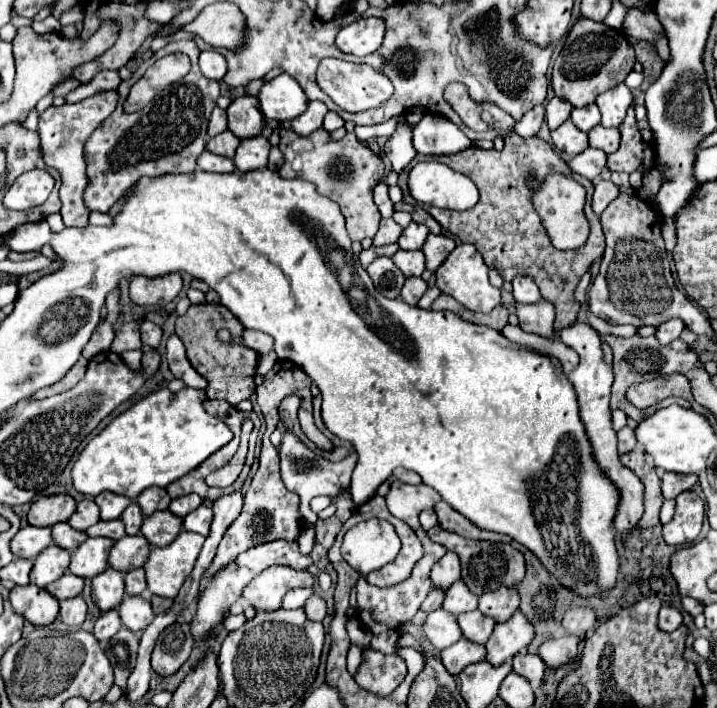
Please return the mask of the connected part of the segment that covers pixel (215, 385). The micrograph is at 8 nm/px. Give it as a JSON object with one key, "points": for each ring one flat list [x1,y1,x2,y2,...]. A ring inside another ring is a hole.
{"points":[[191,305,189,311,183,317,177,317,175,323,175,333,181,337,185,349,187,349,187,359,191,361,193,369,203,375,211,385,207,385,205,393,208,399,223,399,235,407,235,405,249,399,255,389,253,383,253,369,257,365,257,355,255,351,247,347,239,347,235,341,233,343,223,343,219,339,219,331,229,329,231,337,241,337,243,329,239,319,223,305]]}

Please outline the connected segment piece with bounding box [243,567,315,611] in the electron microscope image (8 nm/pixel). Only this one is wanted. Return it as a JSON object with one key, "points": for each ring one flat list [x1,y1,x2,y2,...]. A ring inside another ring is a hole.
{"points":[[269,567,259,573,245,589,243,597,261,611,279,609,283,595,295,587,313,587,315,579,309,571,291,571,291,567]]}

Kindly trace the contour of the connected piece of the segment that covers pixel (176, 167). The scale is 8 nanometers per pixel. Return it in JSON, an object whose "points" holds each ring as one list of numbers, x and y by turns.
{"points":[[171,41,155,55,185,53,191,59,191,71,187,77,161,91,145,109,137,113,125,113,123,103,133,85,133,77,119,85,119,105,107,117,107,123,99,125,85,143,87,175,91,179,85,191,85,203,91,211,107,213,113,203,125,197,141,177,163,177,195,171,197,157,205,149,205,135,211,109,219,97,219,81,205,79,197,67,199,47,195,41]]}

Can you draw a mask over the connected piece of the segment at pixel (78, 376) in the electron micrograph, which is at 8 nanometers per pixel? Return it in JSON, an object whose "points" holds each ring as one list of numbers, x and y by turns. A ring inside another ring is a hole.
{"points":[[81,357,79,363,75,363,75,367,71,367,71,371,69,371,69,373,67,373,59,383,55,383,55,385,51,385,51,387,45,387,43,391,37,391,35,395,31,395,31,401,41,401,41,399,51,397,51,395,55,395,55,393,69,391,71,387,75,387,75,385,83,379,85,369,87,369,87,361]]}

